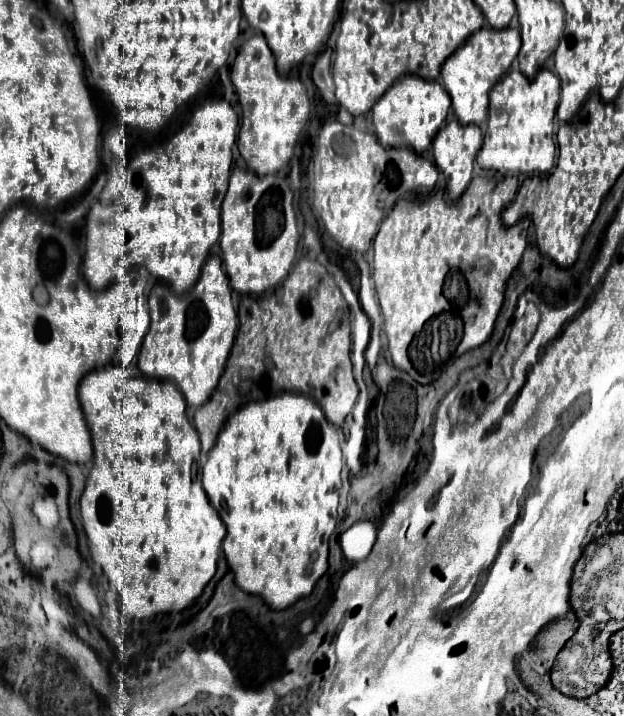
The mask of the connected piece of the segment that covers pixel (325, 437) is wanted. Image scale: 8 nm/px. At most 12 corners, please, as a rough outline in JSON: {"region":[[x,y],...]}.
{"region":[[279,392],[203,490],[235,584],[285,610],[329,568],[347,424]]}

